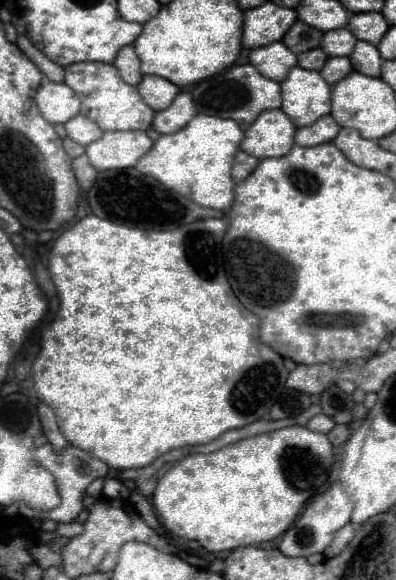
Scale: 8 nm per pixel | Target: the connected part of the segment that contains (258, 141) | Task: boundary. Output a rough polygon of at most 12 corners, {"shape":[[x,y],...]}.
{"shape":[[280,109],[264,111],[240,149],[284,157],[296,127]]}

